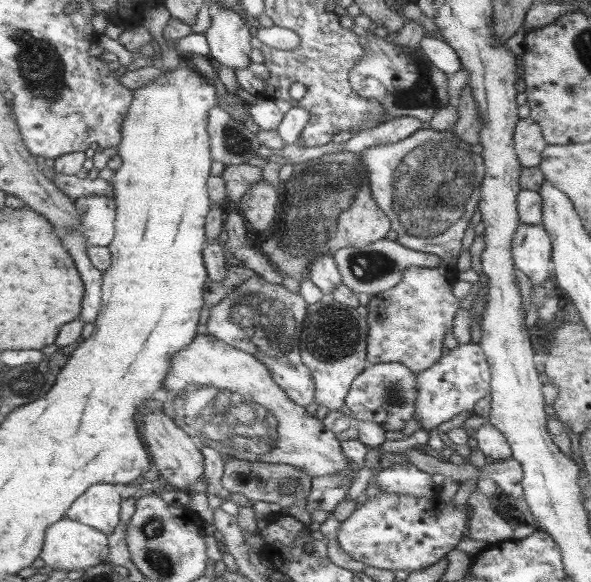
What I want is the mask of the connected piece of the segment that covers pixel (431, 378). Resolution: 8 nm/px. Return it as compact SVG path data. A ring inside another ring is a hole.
M459 344L438 364L419 374L420 395L416 404L416 418L427 432L437 429L440 424L463 414L473 413L473 406L492 394L492 369L484 348L480 344Z

